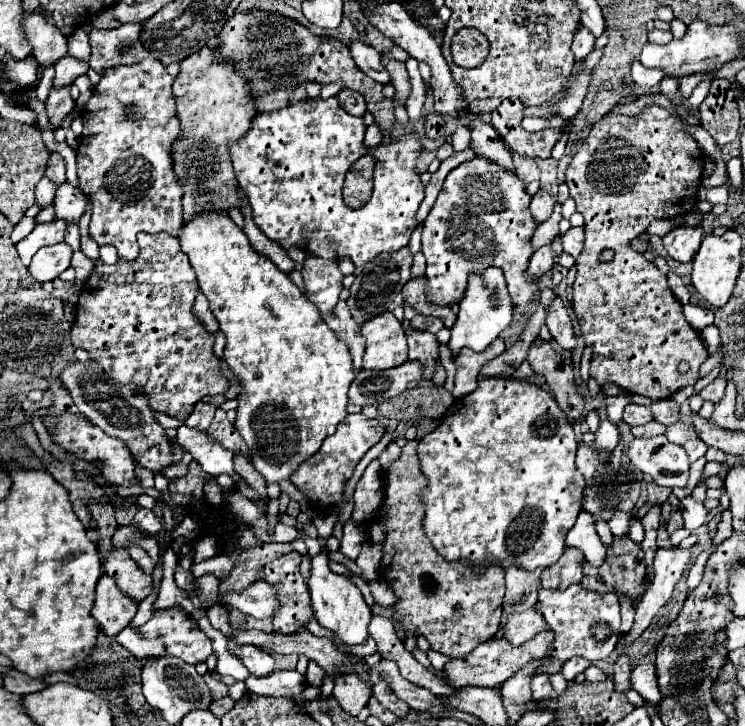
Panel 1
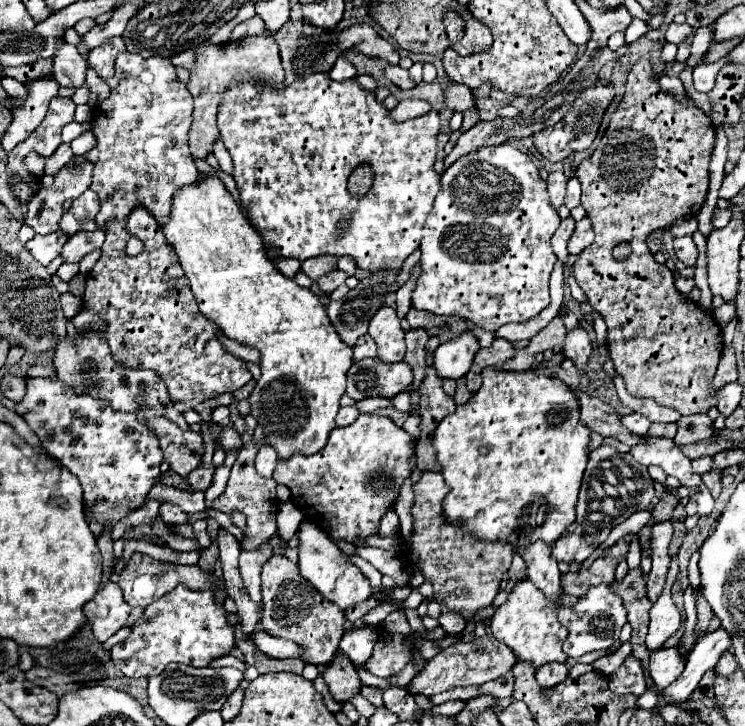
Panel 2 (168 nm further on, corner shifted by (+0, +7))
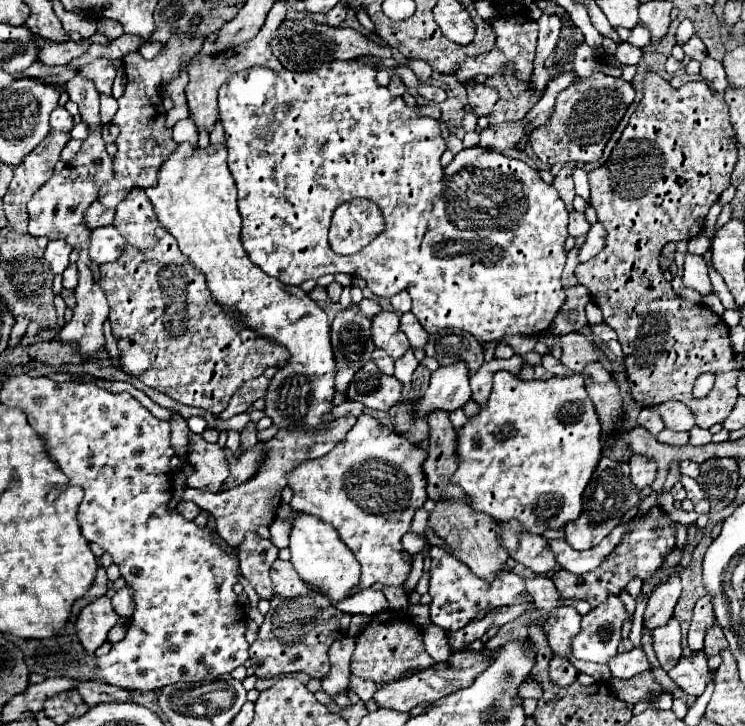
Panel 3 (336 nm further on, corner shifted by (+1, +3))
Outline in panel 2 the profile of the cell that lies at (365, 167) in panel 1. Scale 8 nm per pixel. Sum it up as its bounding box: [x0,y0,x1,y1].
[349,165,373,195]

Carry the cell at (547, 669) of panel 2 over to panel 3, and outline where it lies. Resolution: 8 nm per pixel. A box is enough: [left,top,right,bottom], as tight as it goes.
[550,657,576,687]

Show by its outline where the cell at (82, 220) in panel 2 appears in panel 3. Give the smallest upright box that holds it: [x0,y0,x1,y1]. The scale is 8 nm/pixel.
[84,201,114,229]

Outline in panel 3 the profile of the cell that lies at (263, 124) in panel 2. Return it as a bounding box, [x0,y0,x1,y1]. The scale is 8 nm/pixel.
[218,59,446,297]

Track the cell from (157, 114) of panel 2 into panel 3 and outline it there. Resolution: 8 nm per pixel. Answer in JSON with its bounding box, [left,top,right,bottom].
[98,35,204,209]

